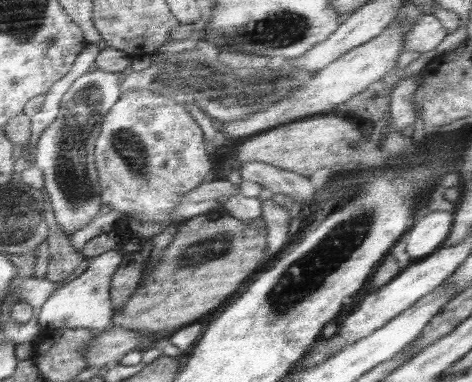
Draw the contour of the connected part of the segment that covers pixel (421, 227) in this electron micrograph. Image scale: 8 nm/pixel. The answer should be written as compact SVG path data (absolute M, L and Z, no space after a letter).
M436 210L422 216L406 235L406 252L413 261L435 253L451 234L455 213Z

